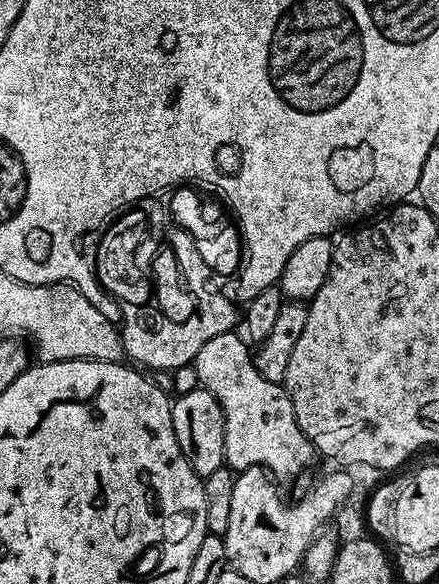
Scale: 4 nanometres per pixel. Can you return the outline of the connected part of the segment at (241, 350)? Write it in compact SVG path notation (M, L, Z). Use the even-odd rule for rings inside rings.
M231 332L213 337L193 361L199 387L216 396L224 412L225 465L235 472L261 466L275 479L294 478L316 458L314 445L306 439L296 420L285 385L269 382L261 374L249 350L251 347L239 334Z

